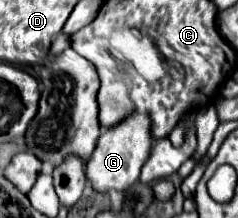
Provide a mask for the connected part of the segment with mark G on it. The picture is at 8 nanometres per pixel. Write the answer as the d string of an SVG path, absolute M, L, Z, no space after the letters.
M137 110L133 112L133 116L121 120L121 124L101 130L97 148L93 150L93 156L89 158L85 168L85 174L97 192L107 192L111 188L127 192L139 180L139 172L147 162L153 146L153 134L149 132L149 124L149 114Z

